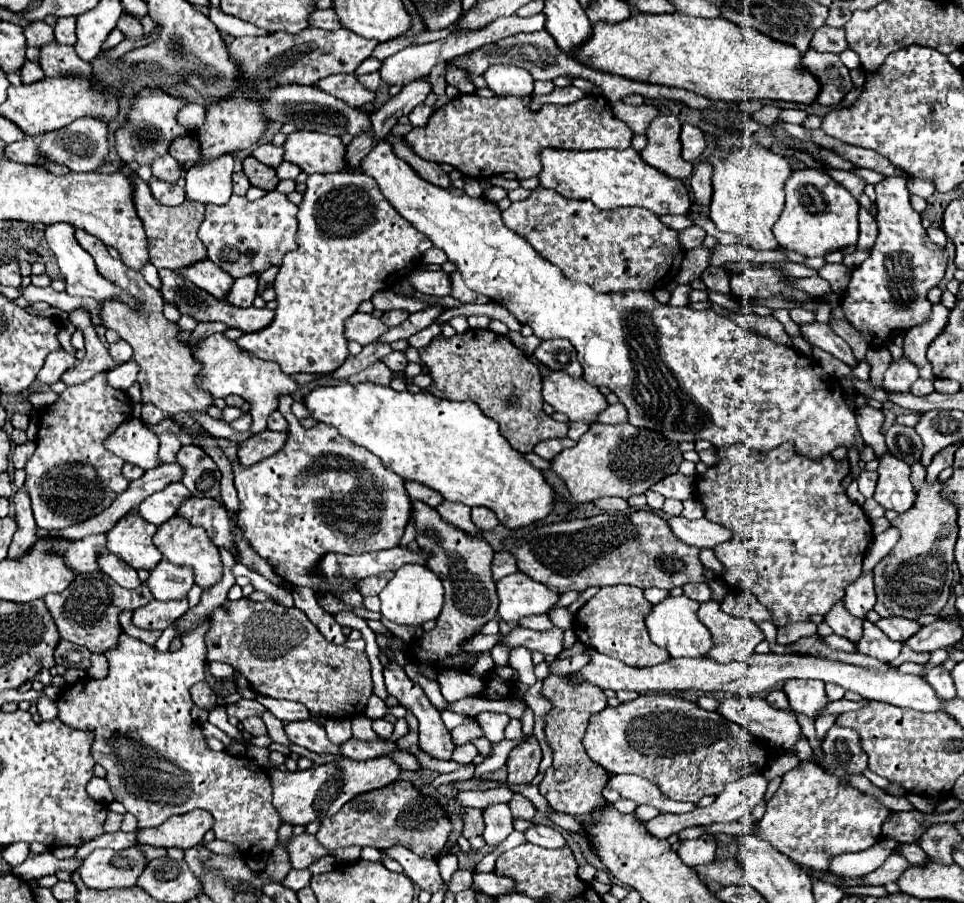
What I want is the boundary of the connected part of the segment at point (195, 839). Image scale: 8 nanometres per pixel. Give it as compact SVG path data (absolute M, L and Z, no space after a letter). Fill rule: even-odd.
M206 810L186 812L182 816L172 816L166 824L158 828L146 828L138 832L138 844L152 844L160 848L176 846L176 848L192 848L202 842L204 834L212 828L214 818Z

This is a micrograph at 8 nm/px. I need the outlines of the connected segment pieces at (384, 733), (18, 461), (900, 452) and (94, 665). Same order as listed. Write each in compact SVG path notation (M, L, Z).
M380 718L380 720L374 720L374 722L372 722L372 728L374 728L374 732L376 732L380 738L390 738L390 736L392 736L392 730L394 730L394 724L392 724L392 720L388 720L388 718Z
M26 442L22 446L16 446L12 450L12 462L14 462L14 468L24 468L24 464L28 462L28 458L36 452L36 444L34 442Z
M892 426L886 432L888 452L904 460L906 464L914 464L922 454L922 440L910 426Z
M92 653L90 656L91 666L87 672L91 678L102 679L108 674L109 664L103 654Z

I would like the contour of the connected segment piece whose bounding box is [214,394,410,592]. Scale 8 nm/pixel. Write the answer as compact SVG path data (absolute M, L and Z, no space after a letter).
M288 394L278 396L278 410L288 420L288 440L280 452L258 464L244 468L238 460L238 442L214 440L230 460L240 498L238 520L250 546L296 586L348 592L352 588L348 580L338 588L330 588L310 578L308 572L326 552L362 554L398 546L410 516L410 496L404 480L394 470L386 468L366 448L340 436L334 426L316 424L310 430L302 428L298 418L290 414L292 402Z

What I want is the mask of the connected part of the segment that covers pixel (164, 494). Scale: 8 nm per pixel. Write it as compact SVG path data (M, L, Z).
M168 484L162 492L156 492L154 496L148 496L140 506L138 506L138 514L154 524L160 526L162 522L170 520L176 514L176 508L182 504L182 500L190 496L190 492L184 488L184 484Z

